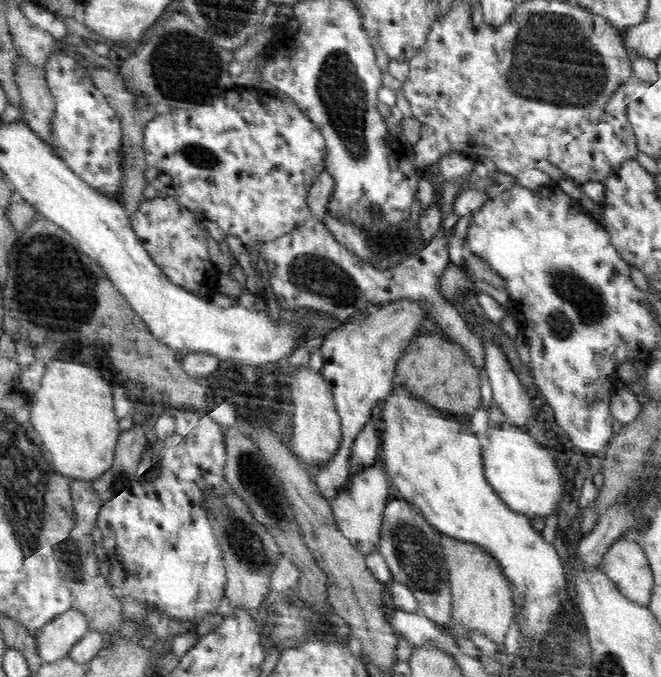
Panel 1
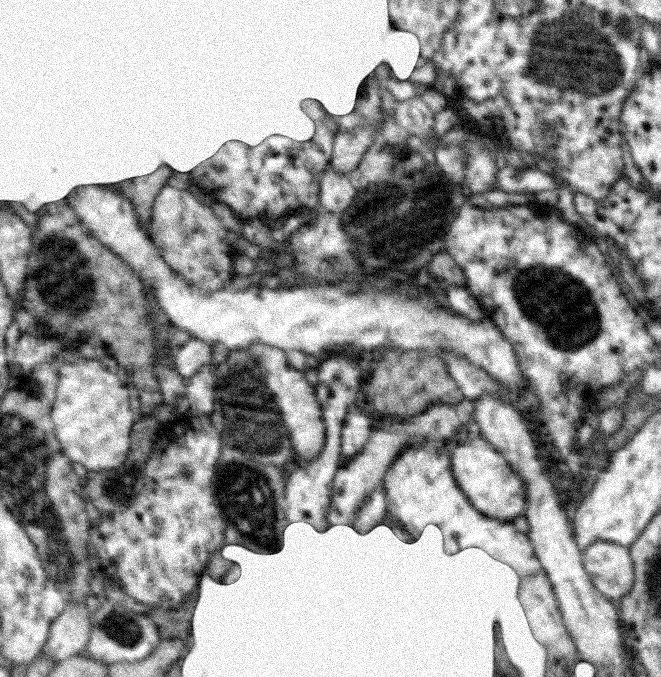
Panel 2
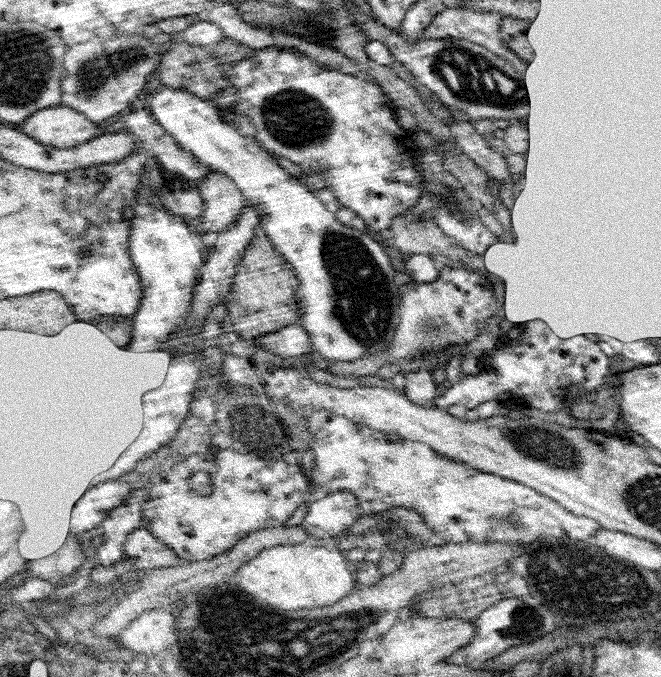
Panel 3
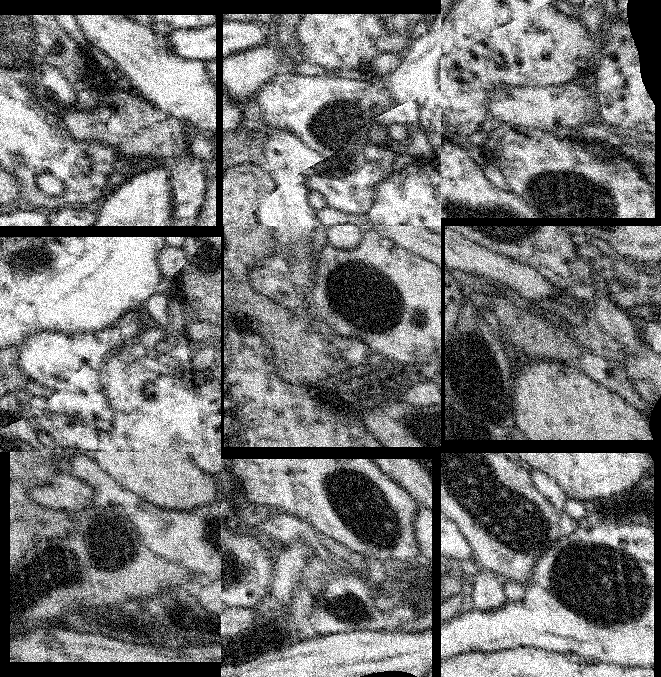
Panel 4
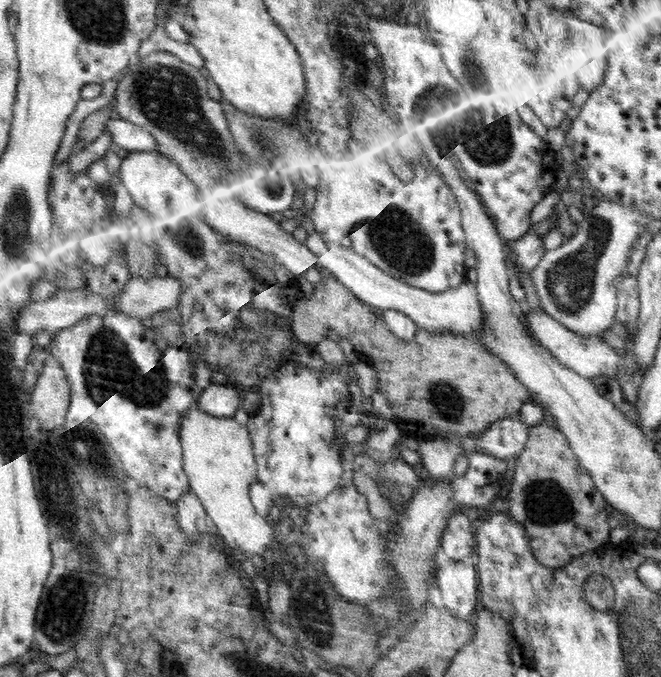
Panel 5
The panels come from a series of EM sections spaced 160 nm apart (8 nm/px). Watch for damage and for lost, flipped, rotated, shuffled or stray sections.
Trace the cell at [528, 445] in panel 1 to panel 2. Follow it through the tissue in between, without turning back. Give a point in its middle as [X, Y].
[483, 473]

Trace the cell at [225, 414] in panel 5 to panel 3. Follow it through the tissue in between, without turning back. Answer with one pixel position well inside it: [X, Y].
[332, 514]

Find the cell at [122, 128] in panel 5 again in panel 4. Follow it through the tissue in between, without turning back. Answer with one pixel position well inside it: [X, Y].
[487, 593]

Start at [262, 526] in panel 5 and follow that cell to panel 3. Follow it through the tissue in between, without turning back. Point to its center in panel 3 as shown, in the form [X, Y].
[299, 576]

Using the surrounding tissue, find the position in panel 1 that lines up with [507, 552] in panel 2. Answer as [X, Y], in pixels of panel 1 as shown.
[520, 542]

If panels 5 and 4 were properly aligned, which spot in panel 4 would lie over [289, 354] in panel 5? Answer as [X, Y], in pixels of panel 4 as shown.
[246, 398]

